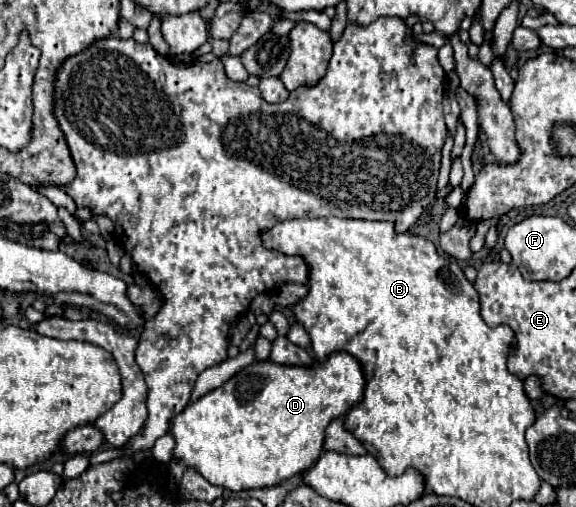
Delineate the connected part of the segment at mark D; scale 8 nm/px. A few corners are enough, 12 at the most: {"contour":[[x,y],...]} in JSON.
{"contour":[[345,351],[255,361],[173,419],[173,455],[231,491],[319,459],[359,405]]}

